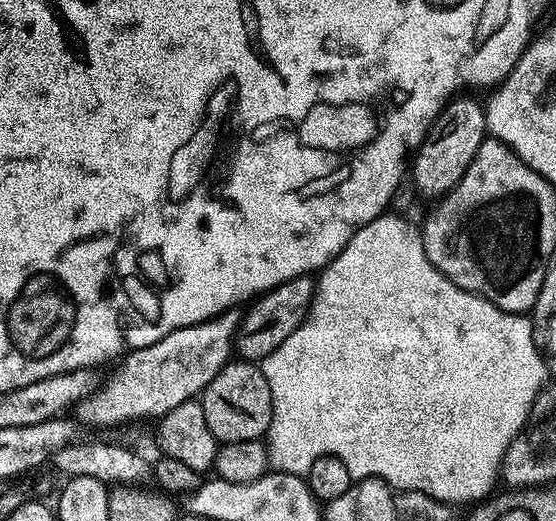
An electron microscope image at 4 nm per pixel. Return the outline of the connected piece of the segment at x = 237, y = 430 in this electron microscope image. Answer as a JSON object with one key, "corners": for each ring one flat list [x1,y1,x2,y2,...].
{"corners":[[244,360,226,362,215,380,211,380,211,384,201,391,199,401,211,435,218,443,261,440,268,435,273,415,271,384,260,365]]}

